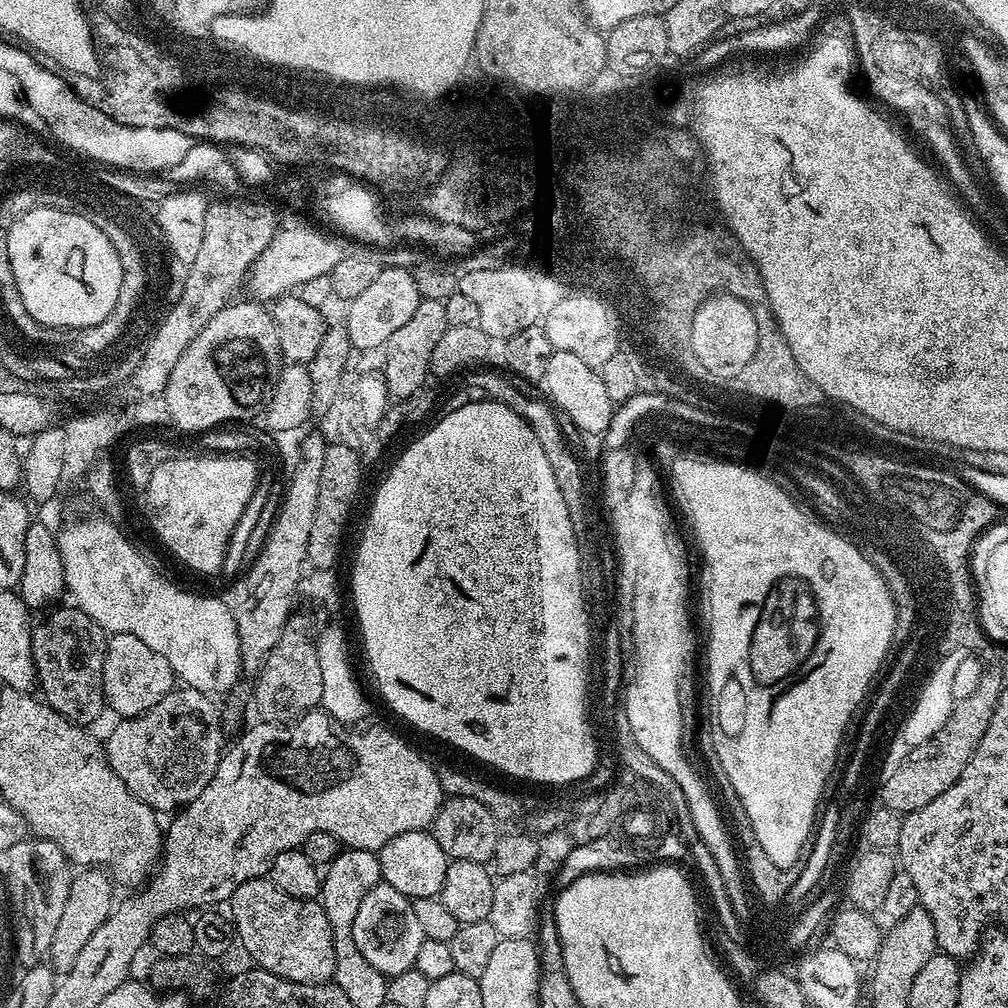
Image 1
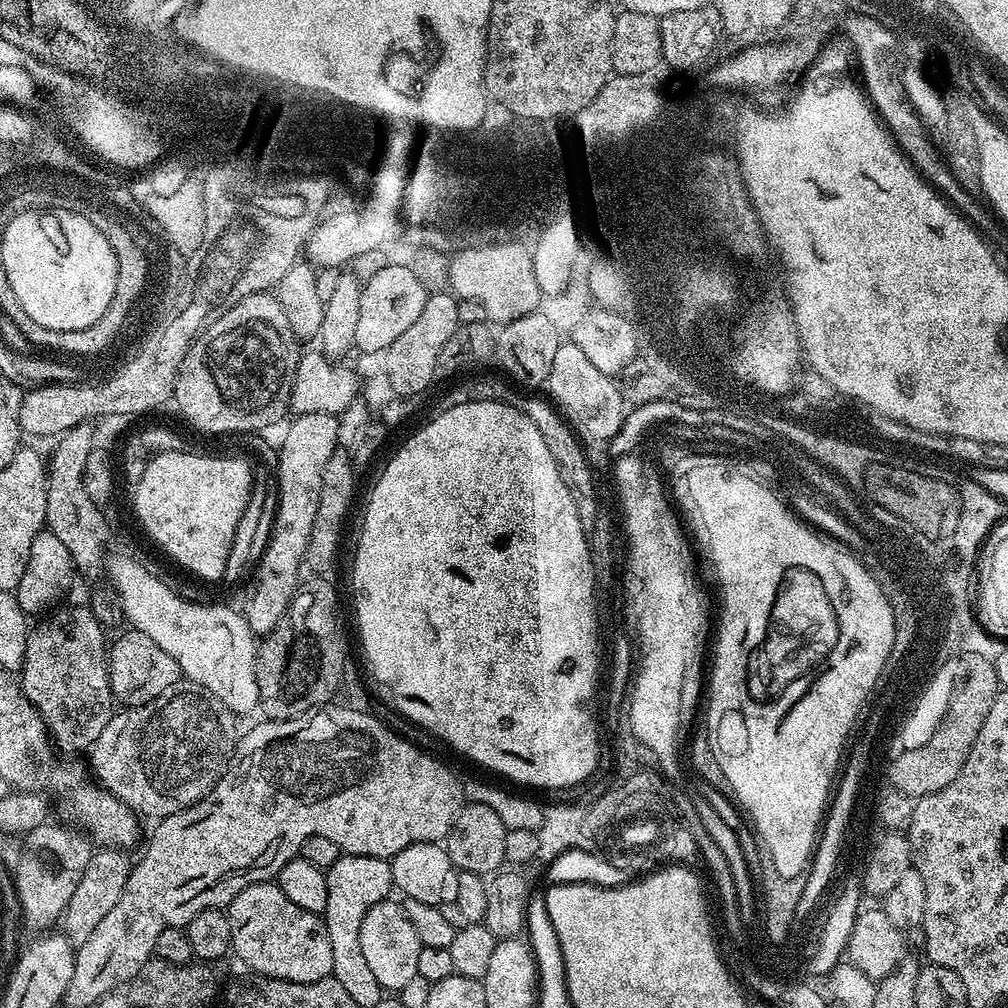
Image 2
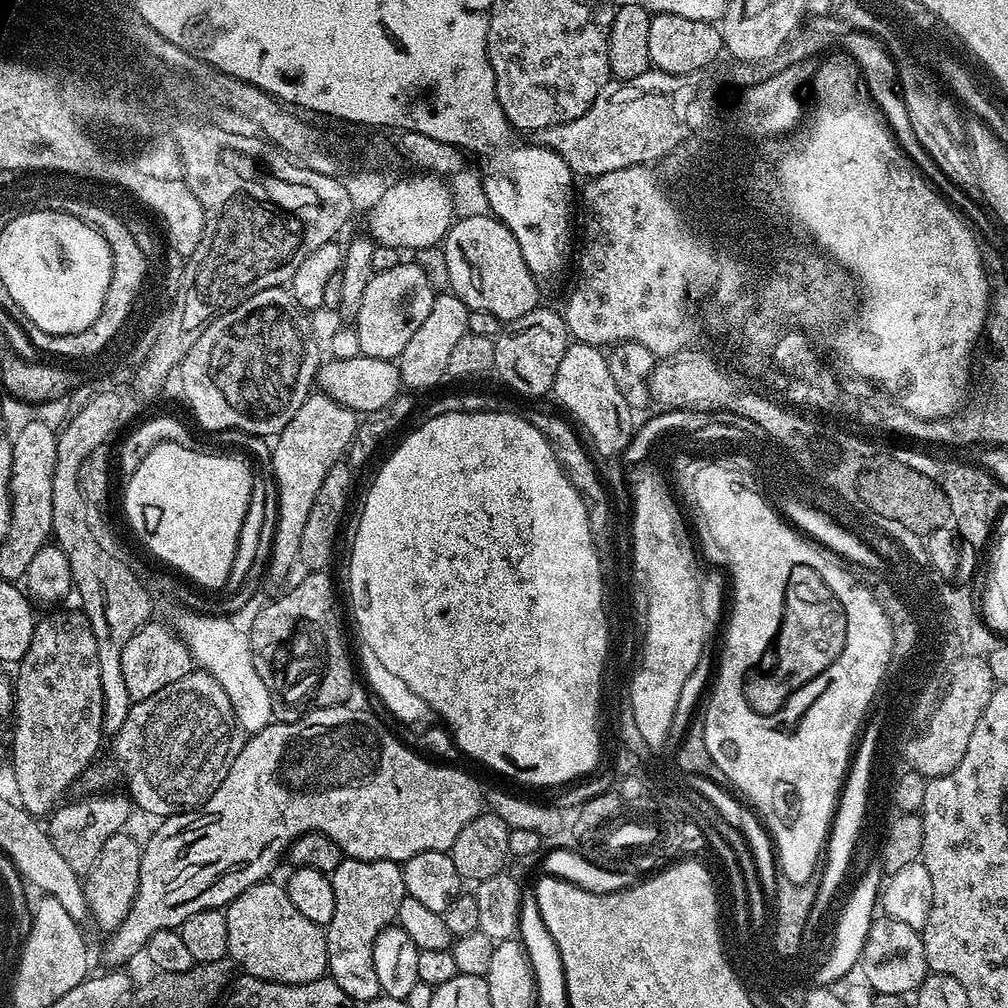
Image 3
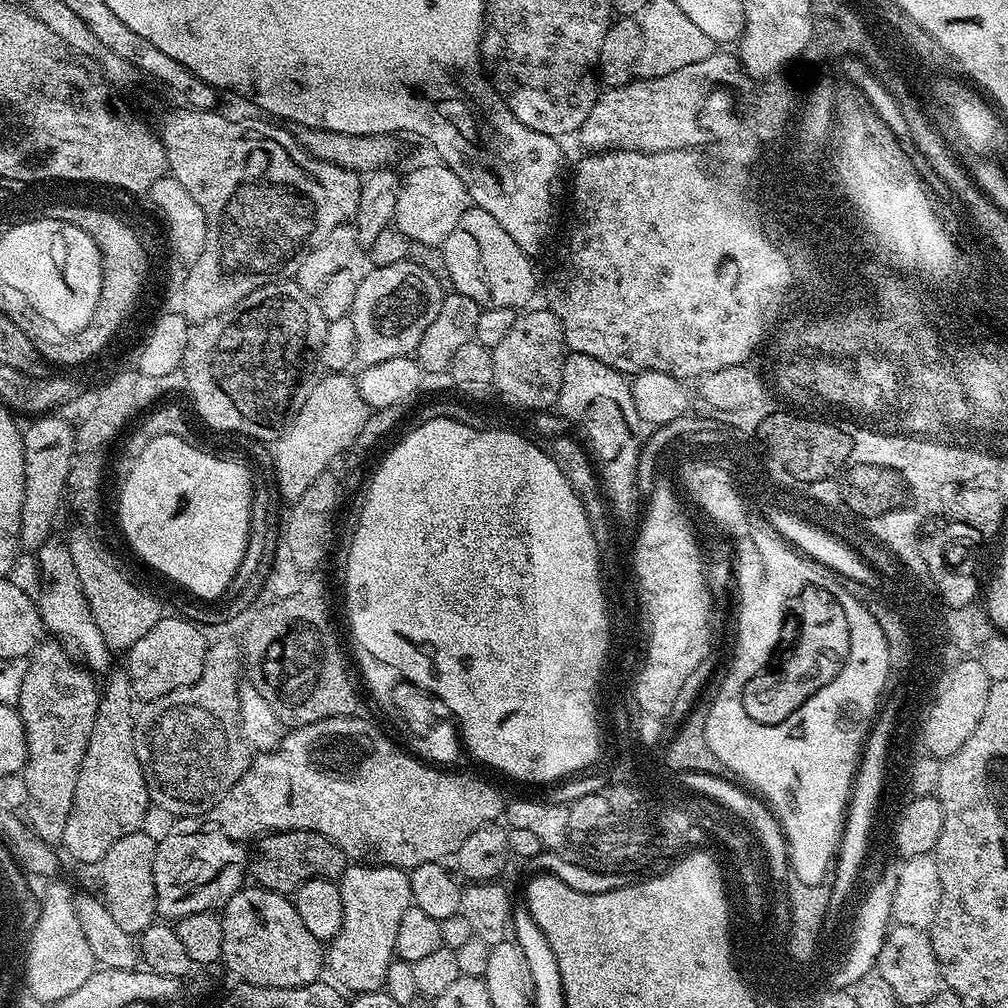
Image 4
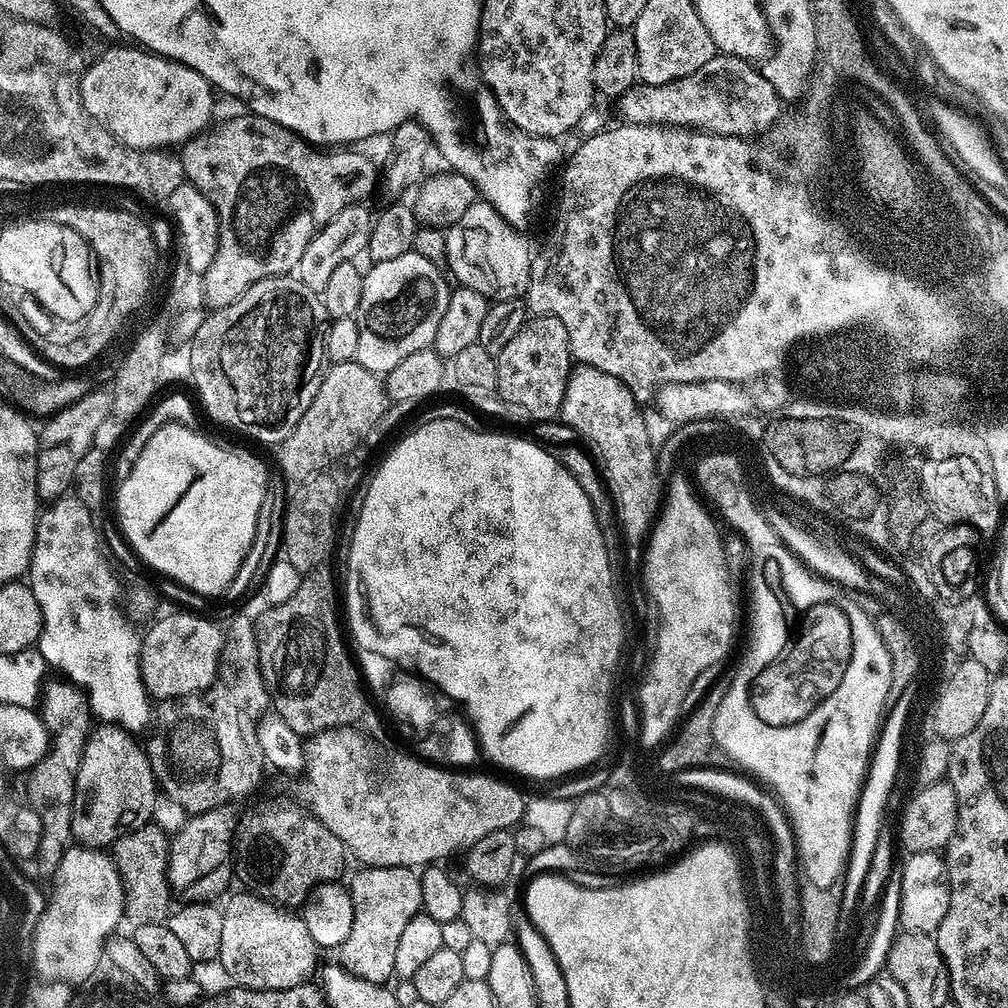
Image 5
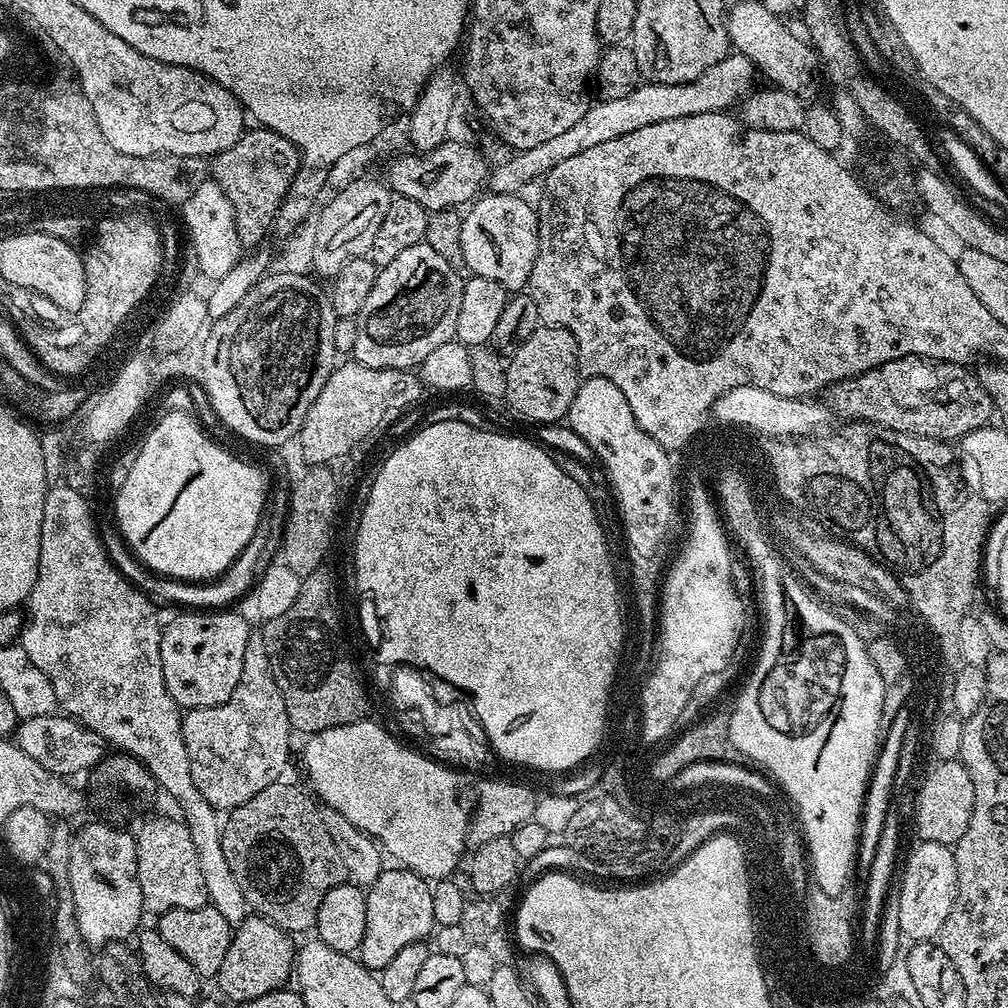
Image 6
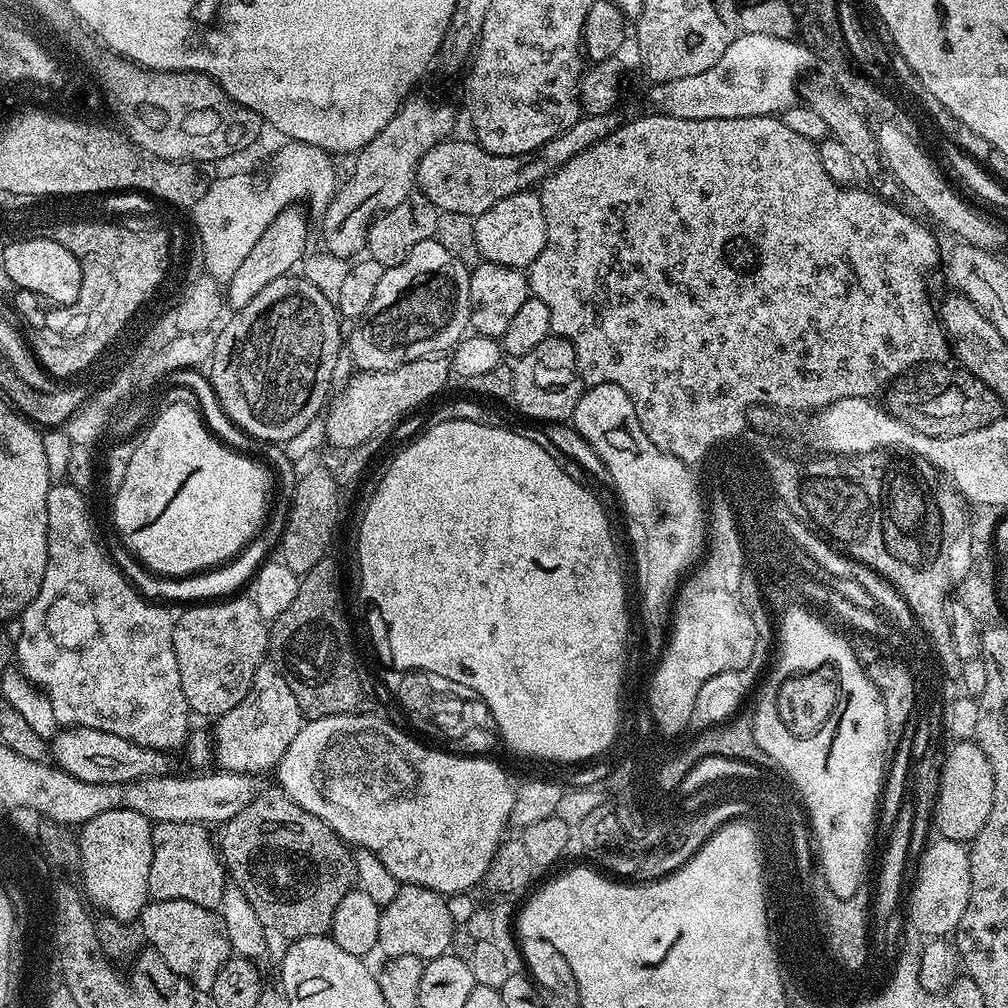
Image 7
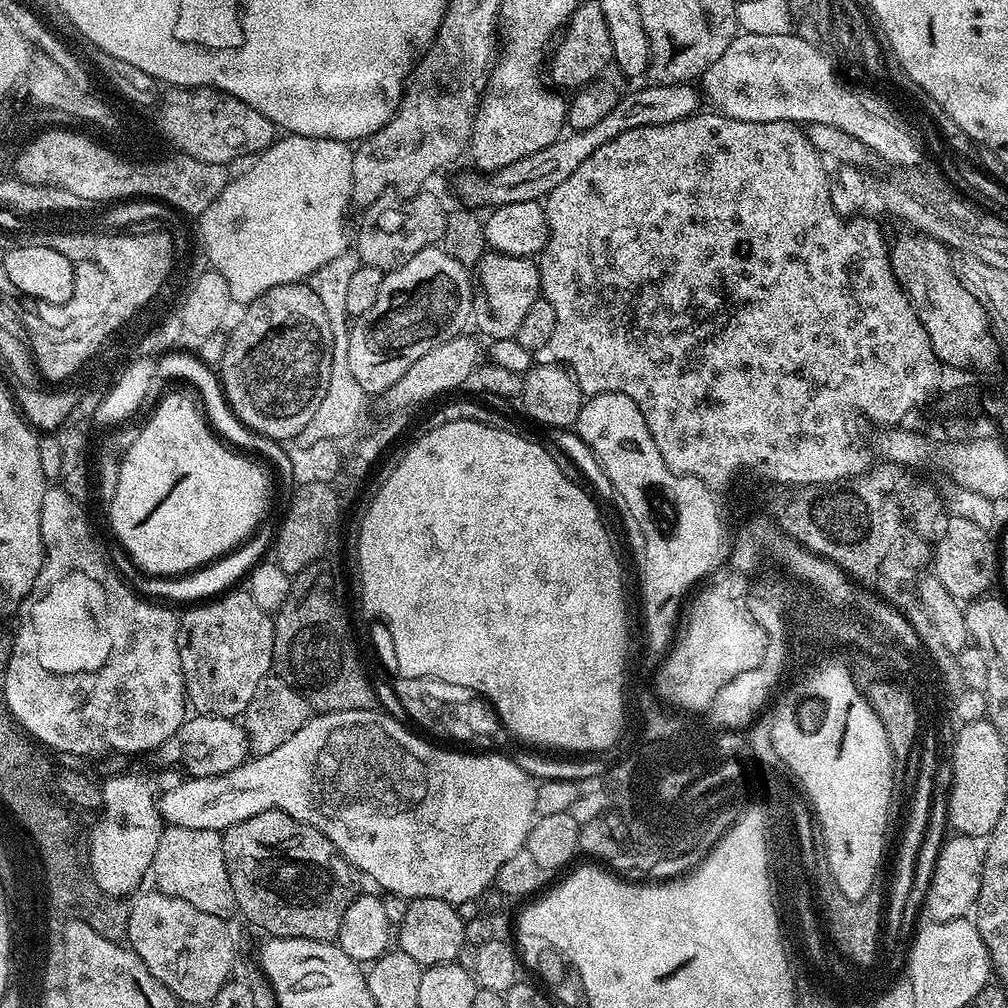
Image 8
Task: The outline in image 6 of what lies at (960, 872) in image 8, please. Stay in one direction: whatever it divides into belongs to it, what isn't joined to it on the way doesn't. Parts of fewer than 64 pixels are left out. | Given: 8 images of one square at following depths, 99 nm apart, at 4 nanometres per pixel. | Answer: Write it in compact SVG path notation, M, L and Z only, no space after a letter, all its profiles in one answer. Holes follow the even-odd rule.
M920 840L917 848L908 856L908 861L903 861L904 877L900 880L900 897L896 900L894 910L895 926L899 929L901 937L912 942L932 942L939 937L946 918L950 918L950 910L956 901L958 890L958 866L956 865L955 851L949 845Z

